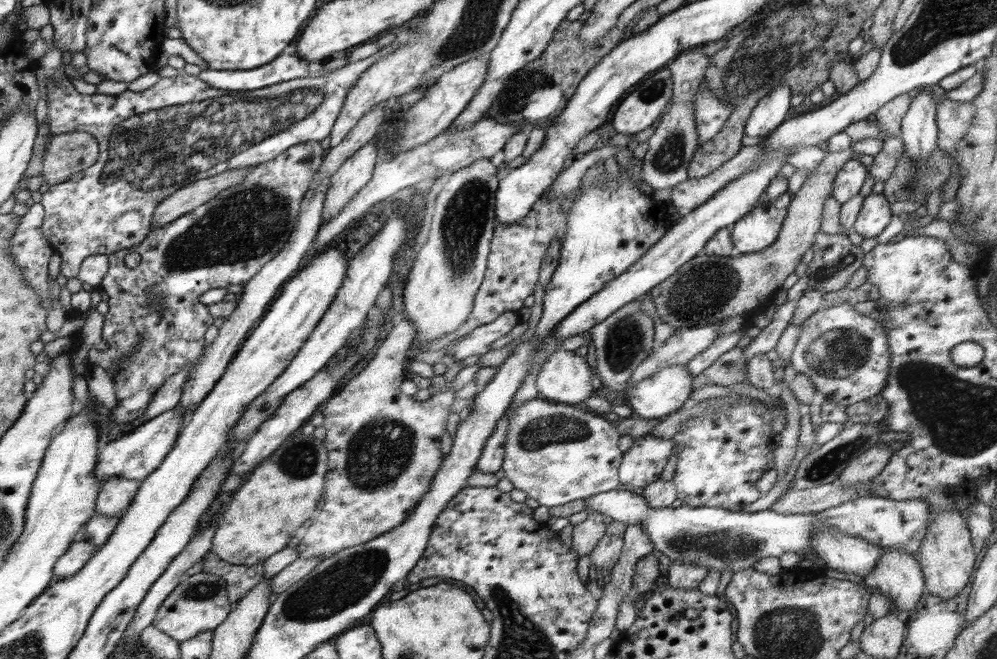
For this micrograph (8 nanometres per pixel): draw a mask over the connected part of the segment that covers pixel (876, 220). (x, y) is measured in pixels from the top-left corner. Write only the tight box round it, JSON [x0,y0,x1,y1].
[853,193,892,238]

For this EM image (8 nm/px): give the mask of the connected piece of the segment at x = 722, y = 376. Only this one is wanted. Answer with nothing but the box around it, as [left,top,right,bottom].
[694,347,748,386]

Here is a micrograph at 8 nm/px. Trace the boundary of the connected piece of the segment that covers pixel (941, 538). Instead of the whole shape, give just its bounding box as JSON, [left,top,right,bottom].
[916,505,977,600]

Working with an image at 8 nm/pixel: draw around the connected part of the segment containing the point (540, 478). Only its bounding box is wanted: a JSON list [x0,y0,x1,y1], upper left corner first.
[505,397,622,507]

